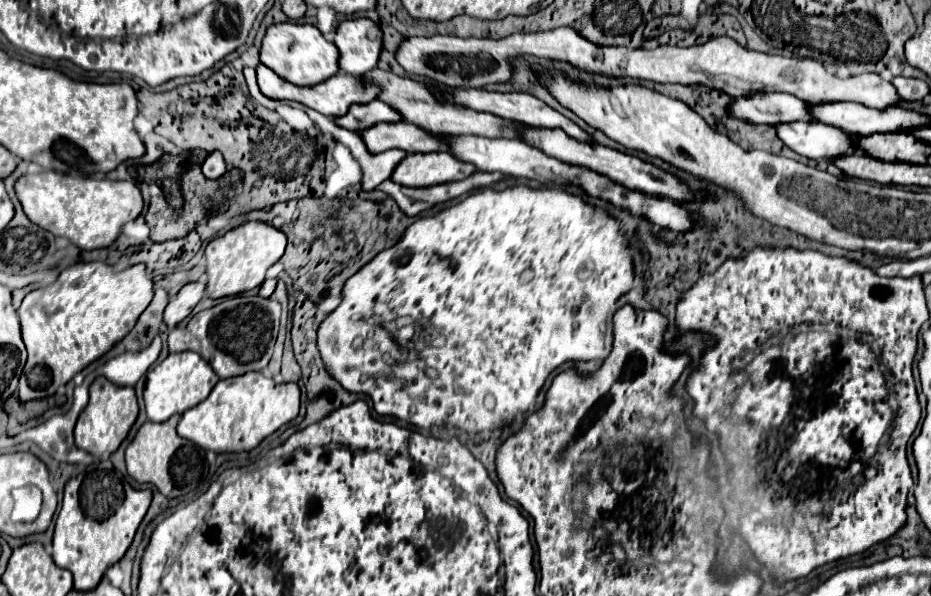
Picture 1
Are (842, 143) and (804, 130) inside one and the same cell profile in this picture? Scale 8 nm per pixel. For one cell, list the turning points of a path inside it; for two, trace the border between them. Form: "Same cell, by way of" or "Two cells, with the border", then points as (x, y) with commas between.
Same cell, by way of (805, 139)

